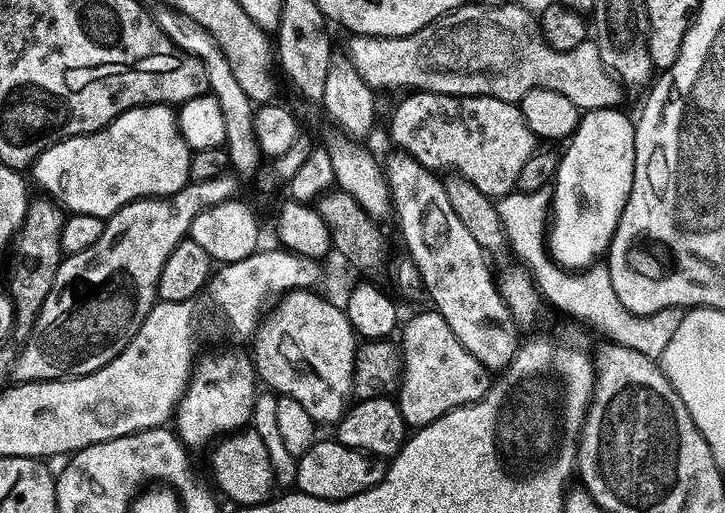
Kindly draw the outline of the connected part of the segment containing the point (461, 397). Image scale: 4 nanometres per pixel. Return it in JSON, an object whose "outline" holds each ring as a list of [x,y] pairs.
{"outline":[[[431,311],[414,317],[409,324],[407,321],[402,328],[403,380],[398,389],[398,405],[406,424],[416,430],[438,422],[455,408],[477,404],[490,387],[488,369],[466,350],[446,318],[439,311]]]}

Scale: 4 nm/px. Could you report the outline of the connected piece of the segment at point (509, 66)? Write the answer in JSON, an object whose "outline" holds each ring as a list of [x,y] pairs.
{"outline":[[[465,3],[463,8],[456,12],[447,12],[442,18],[438,18],[430,26],[426,26],[422,30],[418,30],[418,34],[410,34],[402,38],[390,38],[383,40],[377,36],[352,36],[349,39],[348,51],[346,56],[351,60],[354,67],[357,68],[358,74],[373,90],[380,88],[412,88],[413,93],[432,92],[436,96],[489,96],[495,100],[501,100],[507,104],[519,105],[524,96],[534,90],[554,90],[554,94],[562,94],[566,98],[570,98],[570,102],[574,102],[574,106],[578,106],[585,113],[590,111],[602,110],[603,108],[617,109],[625,94],[621,85],[606,70],[606,66],[602,62],[602,54],[597,50],[595,43],[587,42],[578,46],[576,50],[570,53],[559,53],[547,44],[546,38],[543,36],[541,21],[536,16],[532,17],[524,8],[519,8],[516,4],[500,4],[497,8],[483,8],[480,4]]]}

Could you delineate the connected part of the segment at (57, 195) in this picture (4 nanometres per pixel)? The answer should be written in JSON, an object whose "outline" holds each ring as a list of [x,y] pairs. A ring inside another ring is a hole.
{"outline":[[[153,104],[135,108],[122,114],[114,123],[100,132],[88,136],[76,136],[61,144],[45,147],[30,169],[31,179],[41,188],[45,197],[51,198],[69,213],[77,216],[93,216],[105,222],[112,219],[127,204],[135,200],[151,200],[161,196],[173,196],[192,180],[191,164],[194,152],[180,132],[178,116],[171,107]]]}

